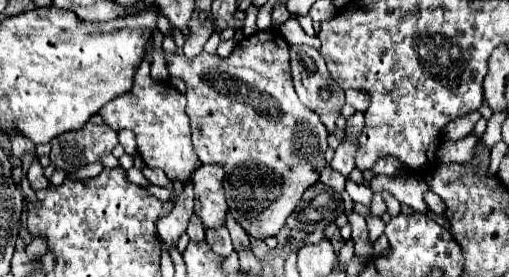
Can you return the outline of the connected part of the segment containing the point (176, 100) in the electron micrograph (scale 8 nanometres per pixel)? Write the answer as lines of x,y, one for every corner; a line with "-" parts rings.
142,59
142,63
138,65
138,71
134,73
132,91
112,99
98,113
104,117
104,123
112,127
114,131
132,129
136,133
138,153
142,155
148,167
162,169
168,175
168,179
186,183
190,171
194,171
200,165
200,161
192,149
190,119
184,109
186,109
186,97
170,85
152,81
150,61

